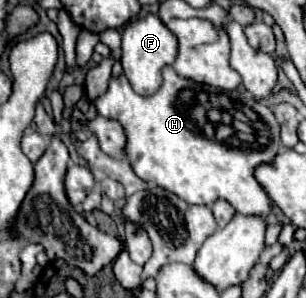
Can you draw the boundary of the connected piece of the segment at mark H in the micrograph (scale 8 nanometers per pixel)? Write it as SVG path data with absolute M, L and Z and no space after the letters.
M167 65L167 67L163 69L163 83L161 83L161 87L159 87L157 93L153 93L153 95L149 95L149 97L141 97L141 95L137 95L137 93L131 89L127 77L125 77L125 75L119 75L119 77L111 77L111 79L109 79L107 91L105 91L103 95L99 95L93 103L95 103L95 109L97 109L97 113L99 113L101 117L105 117L105 119L115 119L115 121L119 121L119 123L123 125L125 137L127 137L125 157L127 157L127 161L131 163L131 169L135 171L135 175L137 175L139 179L143 179L143 181L147 181L147 183L151 181L151 183L159 185L161 189L167 189L167 191L175 193L177 197L181 197L181 199L187 201L189 205L213 205L215 199L227 199L227 201L235 207L235 211L237 211L237 213L243 213L243 215L267 215L267 213L271 211L269 197L267 197L267 193L263 191L263 187L257 183L257 179L255 179L255 175L253 175L253 169L255 169L259 163L263 163L263 161L271 161L271 159L281 151L283 145L281 145L281 139L279 139L279 125L277 125L277 119L275 119L273 111L271 111L269 107L261 105L257 99L253 99L251 93L237 91L237 89L235 89L235 91L225 91L225 89L219 89L219 87L195 83L195 81L191 81L191 79L179 77L179 75L173 71L173 67Z

